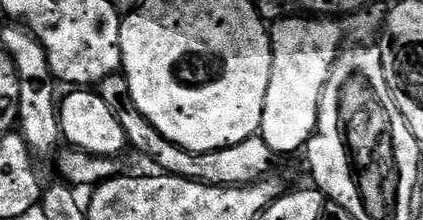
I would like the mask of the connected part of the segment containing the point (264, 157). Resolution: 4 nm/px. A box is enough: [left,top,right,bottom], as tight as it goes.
[97,74,277,188]

